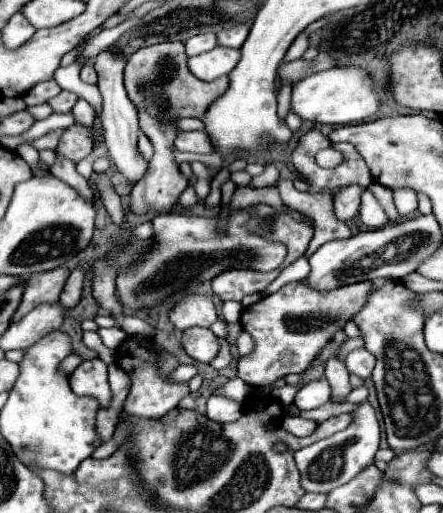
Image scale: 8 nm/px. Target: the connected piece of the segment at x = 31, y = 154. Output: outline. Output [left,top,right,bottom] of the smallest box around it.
[16,144,40,175]

